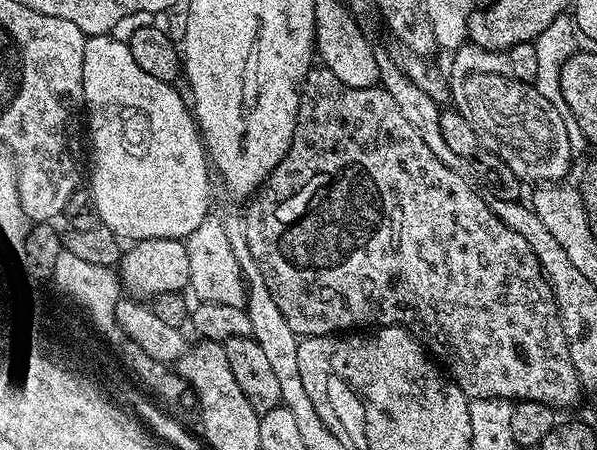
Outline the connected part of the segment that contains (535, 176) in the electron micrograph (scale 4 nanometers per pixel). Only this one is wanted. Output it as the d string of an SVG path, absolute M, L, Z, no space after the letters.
M465 42L454 49L452 56L455 57L451 60L451 76L449 72L450 103L473 126L479 147L498 154L521 182L562 181L571 168L573 155L565 122L553 102L543 98L534 84L521 82L502 52Z

